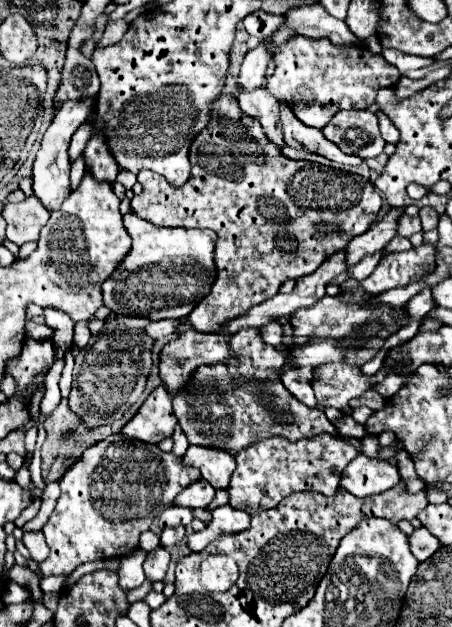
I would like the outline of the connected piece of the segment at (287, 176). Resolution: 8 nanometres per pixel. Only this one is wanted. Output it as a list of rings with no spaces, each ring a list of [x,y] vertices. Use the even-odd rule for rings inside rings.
[[[224,94],[212,106],[210,124],[192,142],[192,178],[188,184],[184,184],[184,188],[172,188],[168,182],[162,182],[160,174],[152,170],[142,170],[138,174],[142,194],[132,198],[134,214],[150,220],[156,226],[210,228],[218,234],[218,278],[210,294],[188,316],[190,324],[198,332],[220,330],[228,320],[278,294],[278,288],[284,280],[312,274],[328,256],[332,256],[340,248],[346,248],[346,244],[354,236],[366,232],[376,222],[378,210],[382,206],[382,198],[374,184],[370,184],[370,180],[320,164],[290,160],[274,144],[270,144],[270,140],[258,128],[252,132],[250,126],[260,124],[240,112],[238,100],[232,100],[232,96]],[[260,196],[264,196],[264,204],[258,204]]]

